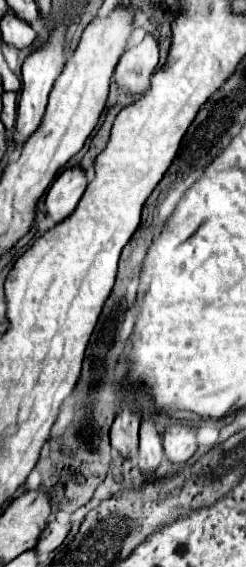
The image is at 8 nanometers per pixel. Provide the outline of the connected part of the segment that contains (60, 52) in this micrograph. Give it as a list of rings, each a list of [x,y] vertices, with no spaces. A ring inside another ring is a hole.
[[[60,24],[56,30],[50,32],[46,46],[32,52],[22,64],[22,92],[20,92],[18,120],[16,120],[16,142],[18,142],[18,146],[22,146],[38,130],[40,120],[46,114],[48,94],[50,94],[52,84],[64,66],[64,46],[66,46],[66,28],[64,28],[64,24]]]

